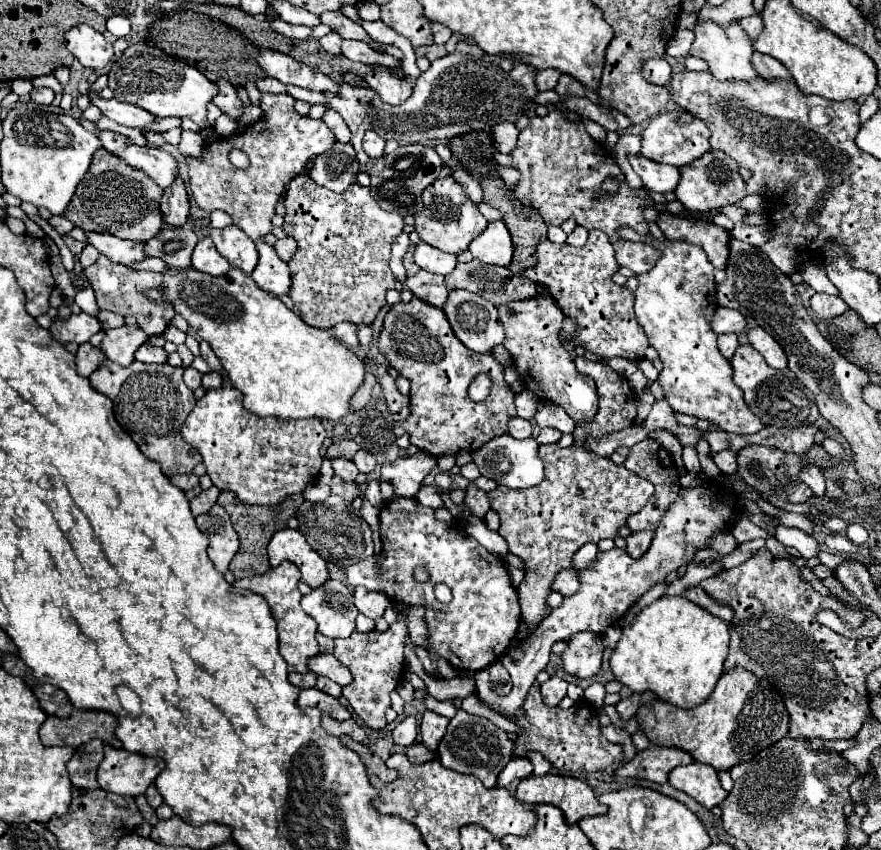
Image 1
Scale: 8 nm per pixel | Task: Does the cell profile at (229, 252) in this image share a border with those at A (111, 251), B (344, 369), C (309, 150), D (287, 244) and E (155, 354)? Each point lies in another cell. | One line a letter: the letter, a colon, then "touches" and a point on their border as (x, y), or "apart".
A: apart
B: touches (240, 270)
C: touches (253, 242)
D: apart
E: apart

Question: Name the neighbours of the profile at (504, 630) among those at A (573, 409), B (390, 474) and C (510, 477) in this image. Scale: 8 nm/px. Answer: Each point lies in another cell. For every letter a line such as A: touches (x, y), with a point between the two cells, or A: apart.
A: apart
B: touches (406, 496)
C: apart

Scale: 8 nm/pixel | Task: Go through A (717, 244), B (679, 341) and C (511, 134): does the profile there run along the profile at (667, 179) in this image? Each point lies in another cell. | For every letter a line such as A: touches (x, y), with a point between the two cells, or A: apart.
A: apart
B: apart
C: apart

